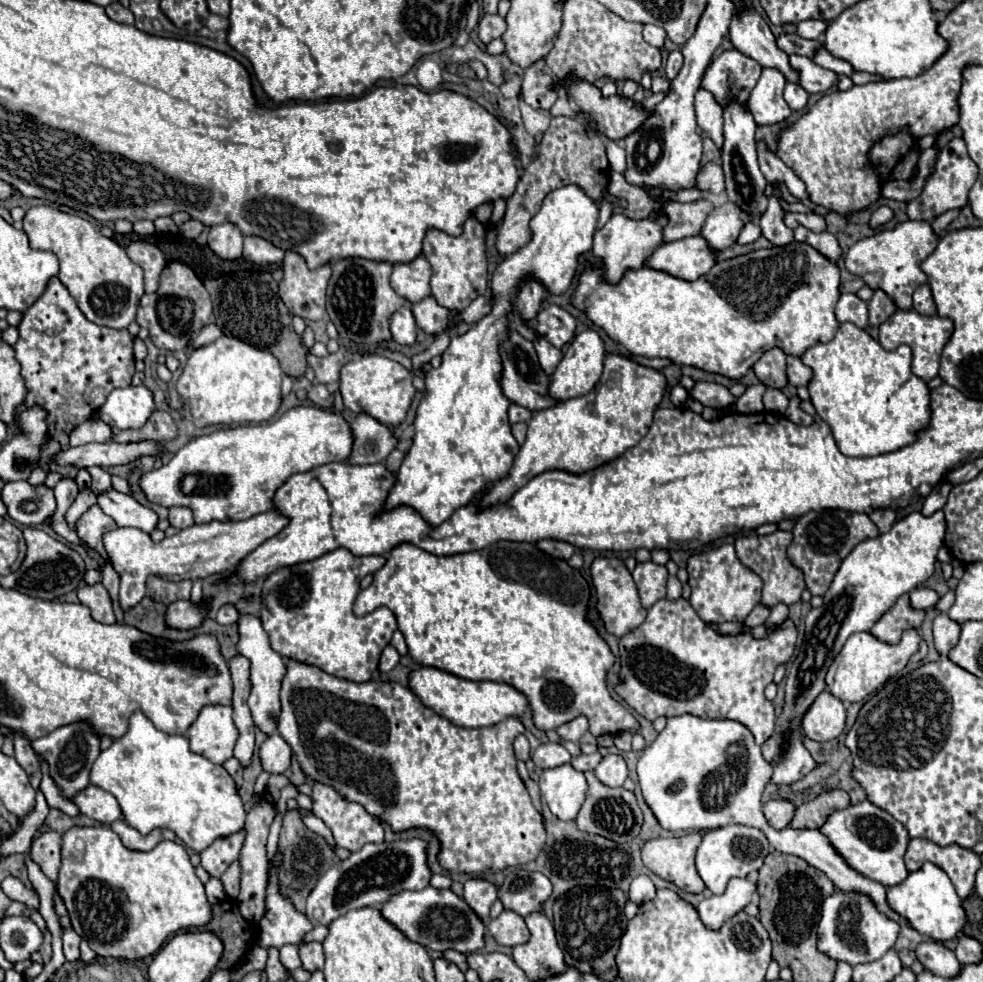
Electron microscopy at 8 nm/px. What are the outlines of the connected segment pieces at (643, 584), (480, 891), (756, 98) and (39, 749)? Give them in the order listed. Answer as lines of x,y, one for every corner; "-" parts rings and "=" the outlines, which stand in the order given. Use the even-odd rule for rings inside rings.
644,562
638,564
632,572
632,578
636,582
640,602
648,610
656,600
666,598
666,580
668,580
668,570
666,566
654,564
654,562
=
472,878
464,884
464,902
476,912
476,916
480,916
480,920
484,920
484,924
490,920
490,908
496,898
498,888
486,880
=
774,68
762,70
762,76
748,98
748,110
752,112
758,126
782,124
792,114
792,110
782,98
784,84
786,80
782,72
=
76,722
62,726
48,736
30,740
32,750
36,756
42,756
48,762
48,772
54,784
60,788
60,794
66,800
74,800
80,790
84,790
90,784
90,768
100,754
100,738
94,734
94,730
86,722

